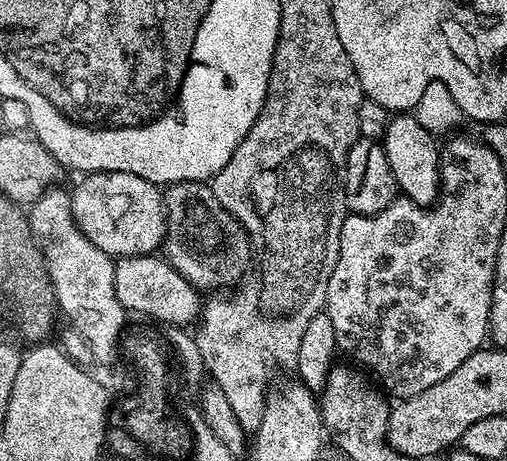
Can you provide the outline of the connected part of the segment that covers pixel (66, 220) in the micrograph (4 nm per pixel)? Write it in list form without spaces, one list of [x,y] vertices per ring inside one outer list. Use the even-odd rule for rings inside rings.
[[[66,189],[45,190],[27,211],[32,235],[44,254],[45,266],[52,281],[56,304],[61,315],[68,317],[67,325],[74,329],[92,330],[94,322],[104,320],[104,338],[113,342],[113,335],[121,320],[126,318],[124,305],[118,300],[114,288],[114,258],[95,247],[84,235],[72,215],[72,195]],[[94,318],[94,320],[92,320]]]

